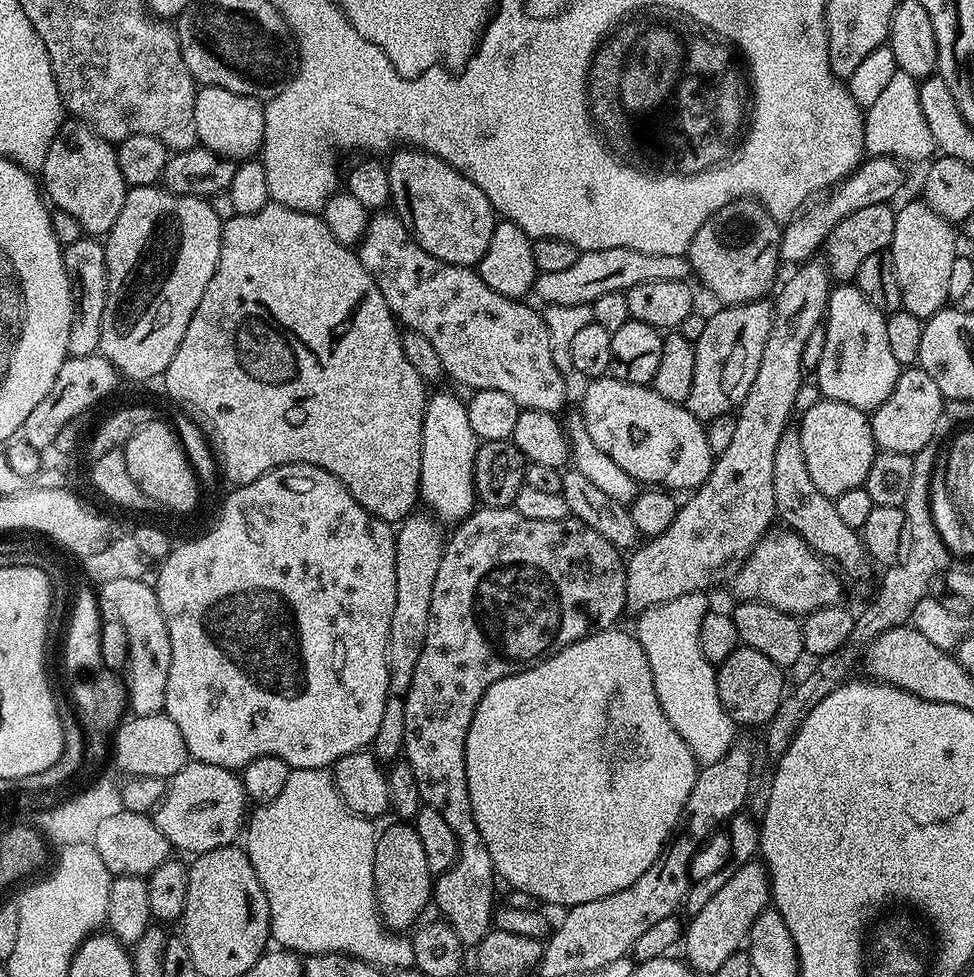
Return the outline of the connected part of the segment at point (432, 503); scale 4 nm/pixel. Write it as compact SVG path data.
M436 392L427 397L424 405L424 421L422 422L422 466L420 467L420 500L428 503L431 515L437 521L452 520L459 522L474 511L477 503L474 478L474 458L481 441L477 440L470 426L470 414L467 403L459 400L452 392Z

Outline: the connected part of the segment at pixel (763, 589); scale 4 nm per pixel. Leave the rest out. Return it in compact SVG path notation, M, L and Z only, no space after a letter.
M771 529L739 565L741 568L732 582L733 590L740 596L738 598L774 605L776 609L791 612L797 618L841 603L840 595L844 592L840 585L841 577L833 571L829 561L817 554L797 532L781 529Z

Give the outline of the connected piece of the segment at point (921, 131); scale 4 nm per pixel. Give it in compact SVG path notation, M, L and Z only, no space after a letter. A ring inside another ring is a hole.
M896 71L882 94L864 112L864 151L869 157L890 156L901 162L928 162L933 159L937 146L934 134L930 134L930 126L926 126L922 102L918 102L919 93L920 85L915 78L905 72Z

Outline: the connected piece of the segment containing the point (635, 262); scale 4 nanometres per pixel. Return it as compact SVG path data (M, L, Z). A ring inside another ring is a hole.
M614 246L606 250L581 252L578 262L566 270L557 270L546 274L539 273L534 285L534 296L541 300L541 305L557 304L558 306L591 306L602 294L611 292L627 293L629 288L642 282L678 282L687 281L693 275L692 266L687 255L646 254L642 250L630 250Z

